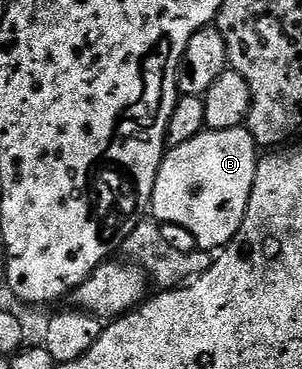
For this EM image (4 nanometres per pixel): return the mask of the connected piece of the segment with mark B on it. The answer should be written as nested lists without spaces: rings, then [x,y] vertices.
[[[248,127],[201,132],[191,142],[183,142],[183,146],[168,149],[162,155],[161,165],[153,178],[153,199],[151,212],[162,225],[174,224],[182,228],[196,247],[201,250],[220,250],[231,243],[243,218],[247,214],[247,202],[255,182],[255,170],[259,159],[259,145],[253,141]]]

